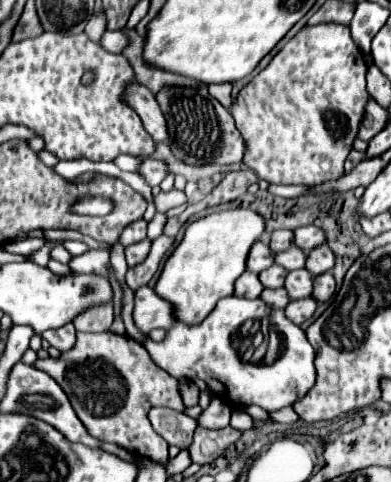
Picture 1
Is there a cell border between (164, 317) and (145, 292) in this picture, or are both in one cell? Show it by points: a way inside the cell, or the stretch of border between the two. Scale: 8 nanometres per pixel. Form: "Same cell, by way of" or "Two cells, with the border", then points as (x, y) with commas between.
Same cell, by way of (163, 314)

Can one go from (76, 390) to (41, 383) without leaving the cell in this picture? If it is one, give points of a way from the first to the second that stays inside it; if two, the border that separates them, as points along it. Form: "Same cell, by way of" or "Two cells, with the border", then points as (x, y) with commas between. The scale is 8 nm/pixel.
Two cells, with the border (34, 365), (37, 368), (43, 369), (61, 385), (87, 432), (93, 438), (100, 440), (100, 443)

